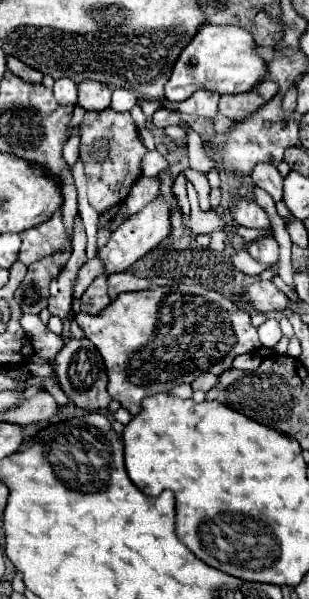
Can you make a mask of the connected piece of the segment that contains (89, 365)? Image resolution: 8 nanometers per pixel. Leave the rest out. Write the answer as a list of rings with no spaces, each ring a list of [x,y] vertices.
[[[70,339],[56,355],[54,363],[52,363],[54,375],[58,379],[60,389],[68,395],[68,399],[86,411],[98,411],[98,409],[106,409],[108,403],[112,401],[108,391],[106,391],[106,367],[104,361],[98,353],[98,349],[88,341],[88,339]]]

